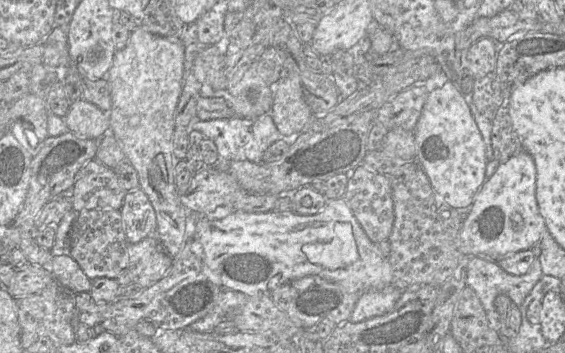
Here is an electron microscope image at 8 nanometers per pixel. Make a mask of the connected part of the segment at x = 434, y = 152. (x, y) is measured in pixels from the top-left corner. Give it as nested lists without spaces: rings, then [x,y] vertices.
[[[451,81],[430,92],[415,131],[416,162],[428,177],[433,190],[448,205],[468,211],[485,182],[487,164],[482,135],[470,107]]]

